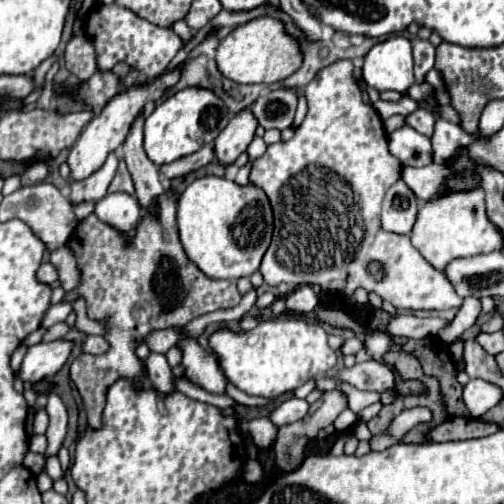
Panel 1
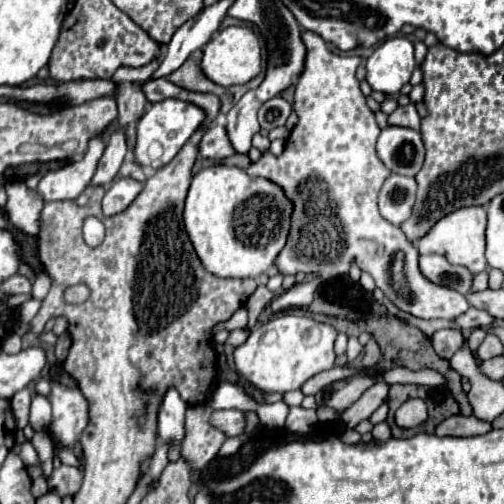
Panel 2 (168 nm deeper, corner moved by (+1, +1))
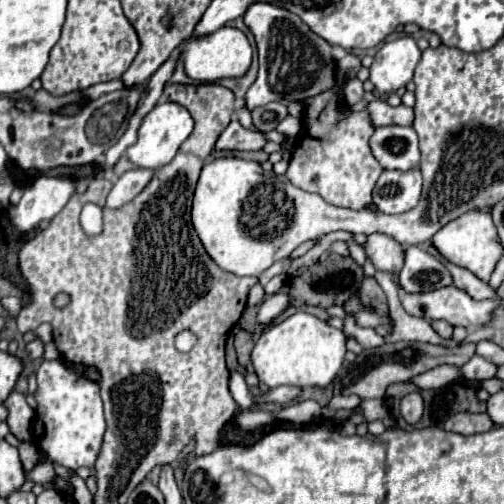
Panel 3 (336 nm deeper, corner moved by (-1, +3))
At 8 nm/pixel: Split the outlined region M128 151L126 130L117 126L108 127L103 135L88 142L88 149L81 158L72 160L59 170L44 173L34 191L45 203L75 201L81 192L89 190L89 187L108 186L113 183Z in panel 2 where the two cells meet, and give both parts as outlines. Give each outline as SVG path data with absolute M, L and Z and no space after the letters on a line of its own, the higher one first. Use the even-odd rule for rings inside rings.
M115 126L108 127L103 135L88 142L88 149L81 158L72 160L59 170L44 173L34 189L35 193L45 203L75 201L81 192L89 190L97 163L105 151L106 139L114 131Z
M115 126L115 131L106 139L105 151L97 163L90 187L113 183L128 151L126 130Z

